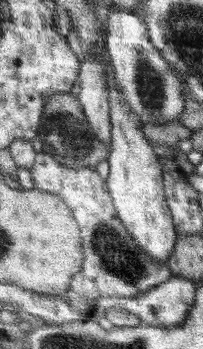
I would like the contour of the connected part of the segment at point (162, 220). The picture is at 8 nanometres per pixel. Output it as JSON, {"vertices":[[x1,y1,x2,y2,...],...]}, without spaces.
{"vertices":[[111,63,111,121,113,121,113,151,111,151,111,177,105,181,109,185,111,197,115,199,117,213,123,219,125,227,139,243,151,261,157,265,167,267,171,257,175,255,175,247,179,245,179,231,175,227,173,211,167,201,165,177,163,177,163,163,159,161,159,149,147,143,147,137,141,133,141,119,129,113,127,103,113,79,115,69]]}

